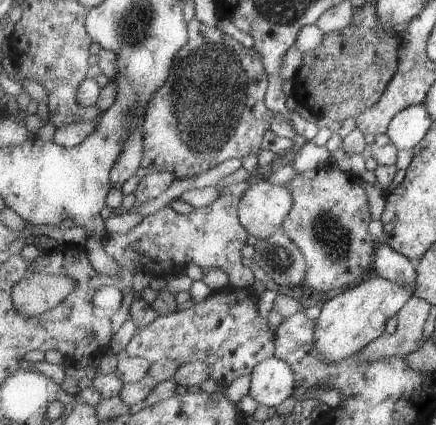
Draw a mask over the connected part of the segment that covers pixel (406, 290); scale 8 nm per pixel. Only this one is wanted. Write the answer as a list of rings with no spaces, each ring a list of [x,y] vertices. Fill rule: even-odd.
[[[378,274],[356,287],[346,289],[326,302],[315,319],[315,351],[325,361],[337,363],[358,354],[365,346],[386,334],[384,328],[388,320],[397,316],[414,294],[414,288],[389,281]]]

